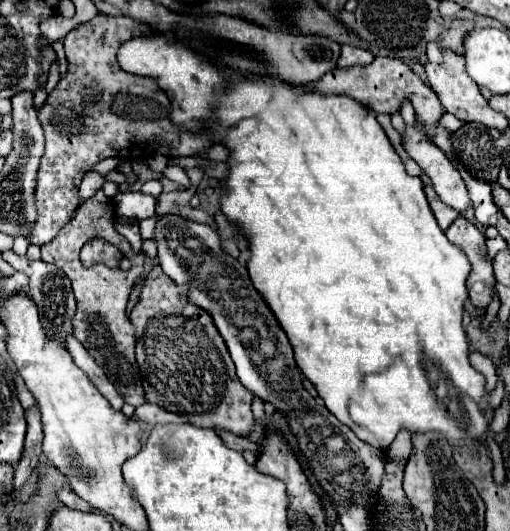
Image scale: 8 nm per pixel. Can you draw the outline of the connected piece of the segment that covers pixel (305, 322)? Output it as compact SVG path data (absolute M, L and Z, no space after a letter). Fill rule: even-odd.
M153 37L153 39L131 39L121 45L119 53L119 65L135 75L149 75L153 77L159 87L169 95L173 111L171 111L171 121L195 129L201 123L195 121L205 121L211 119L213 127L211 131L215 133L215 139L231 149L229 165L231 171L223 185L227 187L227 197L221 199L221 211L231 217L231 221L237 221L239 227L243 227L247 239L249 239L249 249L251 249L251 259L247 263L249 277L255 285L257 291L261 291L263 299L279 319L283 331L289 337L289 343L293 345L295 361L299 369L305 373L305 377L315 385L319 397L325 401L325 407L341 421L345 423L359 439L365 443L377 447L379 451L385 451L389 447L389 441L397 437L401 429L407 429L411 435L415 433L441 433L449 443L463 443L467 445L471 455L477 455L477 445L481 443L483 437L489 431L489 419L493 417L493 409L479 409L479 403L489 397L491 393L485 389L485 377L475 371L469 363L469 339L463 329L463 311L465 311L465 301L469 297L467 293L467 277L471 273L469 261L465 253L451 245L445 237L445 233L439 229L429 203L423 193L423 183L419 177L407 175L399 155L395 153L393 147L389 147L389 139L383 131L383 127L377 123L375 115L367 113L367 107L361 103L345 97L345 95L313 95L313 93L303 93L295 95L293 89L277 79L263 79L263 77L249 77L243 83L237 83L229 89L223 87L223 75L219 75L219 69L205 61L201 55L195 55L187 47L169 43L163 37ZM425 361L429 361L439 375L447 383L431 383L429 373L425 369Z

